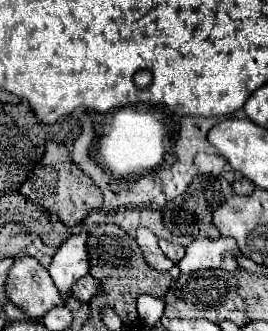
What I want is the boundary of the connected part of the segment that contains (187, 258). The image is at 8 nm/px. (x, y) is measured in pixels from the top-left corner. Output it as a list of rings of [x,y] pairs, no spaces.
[[[220,237],[216,241],[212,239],[196,239],[192,245],[186,247],[186,255],[178,261],[178,267],[182,273],[194,273],[200,269],[238,269],[238,261],[236,257],[240,257],[240,249],[236,245],[234,239],[230,237]]]

